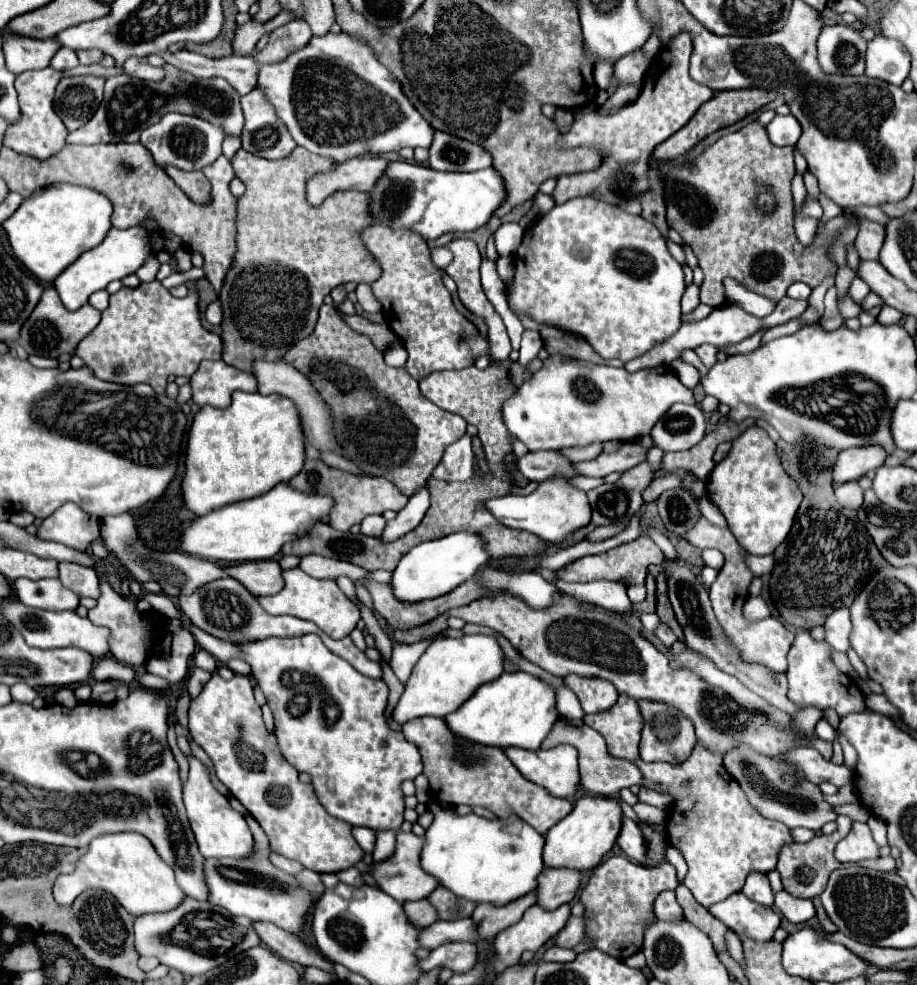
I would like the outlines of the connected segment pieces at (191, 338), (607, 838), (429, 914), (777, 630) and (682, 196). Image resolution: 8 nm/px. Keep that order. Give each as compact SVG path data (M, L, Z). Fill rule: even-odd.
M152 281L140 283L136 289L122 287L110 295L110 307L102 313L98 327L76 347L76 355L102 381L120 385L146 383L162 395L170 375L190 377L202 359L220 359L222 339L200 325L194 289L190 289L188 297L176 299L160 281Z
M580 797L576 801L576 807L572 809L566 819L558 821L550 833L546 833L546 845L544 845L544 867L566 867L574 869L578 873L586 873L588 869L594 869L600 865L602 857L612 849L616 837L618 837L618 827L622 821L622 809L620 805L610 799L610 797Z
M426 899L404 903L404 913L406 913L410 925L416 927L416 929L426 927L426 925L432 925L436 921L434 909L430 909L430 903Z
M700 517L698 525L694 525L694 529L690 529L686 539L692 545L696 545L696 547L716 547L726 557L724 567L720 569L716 581L710 587L710 601L712 601L712 609L716 613L718 623L722 625L726 637L734 645L734 649L738 651L740 659L744 663L764 665L766 669L770 669L774 673L786 673L786 653L788 653L788 649L790 649L790 645L794 641L794 633L788 631L784 627L784 623L774 619L774 617L766 617L766 619L756 621L756 623L748 623L742 617L742 605L746 601L746 587L748 587L748 583L754 577L750 573L750 567L746 565L746 551L744 551L744 547L734 539L734 535L730 533L728 527L716 527L716 525L712 525L704 517Z
M756 121L742 127L736 133L720 137L690 165L684 164L684 167L676 167L674 163L662 163L658 165L658 169L664 175L666 193L668 193L666 195L668 225L682 235L686 245L692 247L704 271L704 283L700 287L702 303L710 307L720 307L726 303L726 293L724 293L726 277L736 279L746 289L770 301L780 301L792 283L802 281L810 287L818 287L828 275L836 273L836 264L828 257L828 249L830 251L832 237L842 225L846 225L846 217L840 215L826 222L821 229L821 235L816 233L812 245L808 247L804 247L796 239L794 227L792 227L792 193L790 193L790 183L796 173L794 171L794 147L772 145L772 151L770 151L768 133ZM758 187L772 187L774 191L778 209L770 217L760 217L754 209L754 191Z

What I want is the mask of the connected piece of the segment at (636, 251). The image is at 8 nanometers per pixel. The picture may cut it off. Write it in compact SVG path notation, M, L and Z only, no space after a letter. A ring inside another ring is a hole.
M594 197L570 199L570 201L562 203L562 205L556 205L552 211L548 211L544 217L540 217L538 223L532 225L524 233L524 241L522 241L522 245L518 247L518 251L514 255L514 271L516 271L516 275L514 275L514 285L512 285L512 305L520 313L528 313L538 323L554 325L558 329L566 329L570 333L578 333L604 359L620 359L620 361L626 363L626 361L638 357L638 355L648 353L652 347L656 347L658 343L662 343L668 337L672 337L680 329L680 325L682 325L680 299L682 299L684 289L686 289L684 273L682 273L682 267L672 259L672 255L670 255L670 251L666 247L666 239L660 235L660 231L650 221L646 221L642 217L636 217L636 215L628 215L620 207L606 205L604 201L598 201Z

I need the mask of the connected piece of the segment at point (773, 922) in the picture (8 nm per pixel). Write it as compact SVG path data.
M734 893L724 901L708 907L716 919L720 919L728 929L732 929L742 941L770 941L780 925L780 915L770 909L750 901L744 893Z

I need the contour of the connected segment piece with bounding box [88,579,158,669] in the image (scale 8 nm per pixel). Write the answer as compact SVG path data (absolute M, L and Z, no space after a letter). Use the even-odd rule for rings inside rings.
M100 579L100 589L102 589L102 595L98 599L98 605L94 609L88 611L88 619L94 623L94 625L104 625L112 631L112 637L110 637L110 649L112 649L112 655L124 663L124 665L130 665L134 669L140 669L144 667L146 659L148 659L148 645L146 645L146 639L152 635L152 641L156 641L158 637L158 619L150 613L140 613L136 609L136 603L130 601L128 597L122 597L120 593L116 593L108 581Z

